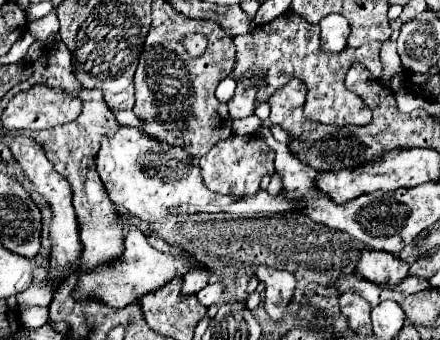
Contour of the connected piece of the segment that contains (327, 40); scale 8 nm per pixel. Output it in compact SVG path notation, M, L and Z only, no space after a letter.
M325 16L321 22L321 48L327 52L341 52L347 46L349 22L345 16Z

